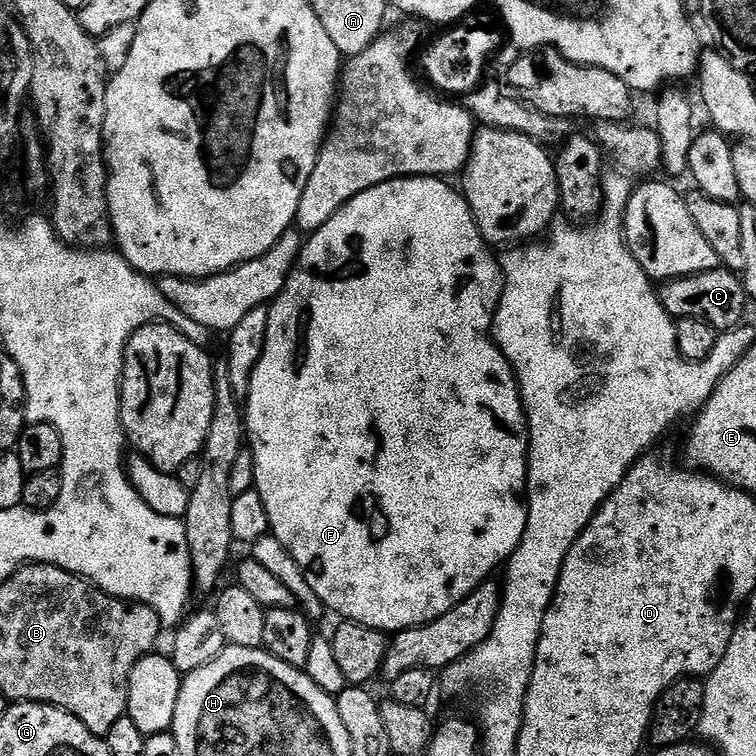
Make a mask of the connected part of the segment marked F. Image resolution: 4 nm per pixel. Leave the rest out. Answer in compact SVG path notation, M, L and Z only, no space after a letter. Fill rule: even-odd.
M403 176L397 180L387 180L349 200L346 207L339 208L332 215L330 222L326 222L326 226L322 226L305 239L304 249L301 250L300 257L296 260L296 267L293 268L286 286L268 308L266 346L262 350L262 358L256 363L250 390L246 397L246 440L252 449L254 458L254 470L256 471L254 490L266 506L266 514L270 518L271 535L276 536L278 542L286 546L294 562L298 562L306 582L310 582L310 590L318 594L318 598L329 613L337 612L341 621L370 626L374 630L389 634L417 628L442 618L442 614L450 614L450 610L454 610L458 602L465 600L475 588L479 588L493 575L492 571L496 567L499 569L510 559L516 547L522 542L528 521L528 509L524 497L528 483L528 415L524 413L520 387L516 381L516 375L512 372L510 362L500 353L492 337L492 320L496 317L496 307L500 305L500 296L504 293L504 270L498 256L492 253L495 252L493 245L484 239L480 228L476 225L476 219L467 200L464 199L463 191L456 189L455 192L448 184L451 183L439 176Z

